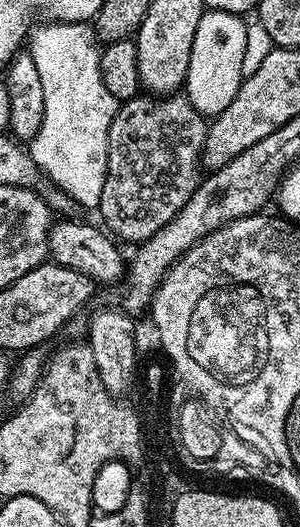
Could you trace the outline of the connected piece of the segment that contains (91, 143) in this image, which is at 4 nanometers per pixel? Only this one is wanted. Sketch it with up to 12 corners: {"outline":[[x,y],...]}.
{"outline":[[89,22],[28,37],[44,121],[28,152],[47,176],[104,189],[109,125],[103,48]]}

